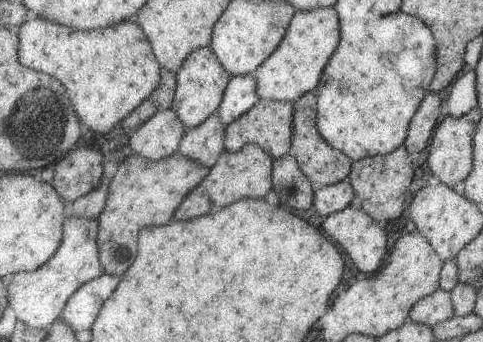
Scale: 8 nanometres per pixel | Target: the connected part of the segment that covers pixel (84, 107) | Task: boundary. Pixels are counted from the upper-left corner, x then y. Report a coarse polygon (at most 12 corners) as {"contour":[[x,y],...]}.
{"contour":[[32,16],[24,66],[62,81],[89,135],[162,84],[136,19],[78,30]]}

